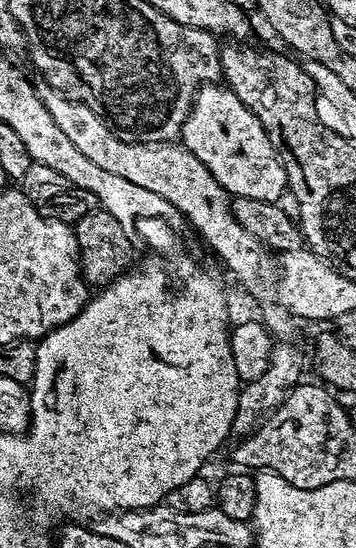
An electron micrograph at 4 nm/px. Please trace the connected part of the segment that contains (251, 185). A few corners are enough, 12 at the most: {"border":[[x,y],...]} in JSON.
{"border":[[228,97],[211,169],[232,198],[276,202],[290,184],[256,115]]}

